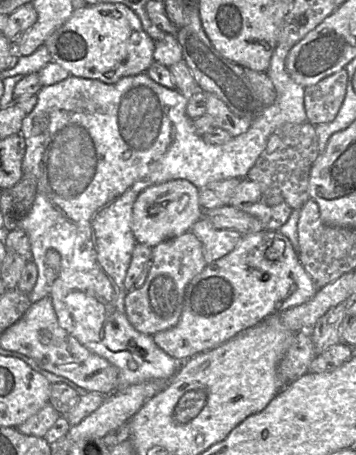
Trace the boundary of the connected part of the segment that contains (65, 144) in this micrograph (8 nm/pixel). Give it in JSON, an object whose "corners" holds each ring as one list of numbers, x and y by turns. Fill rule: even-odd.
{"corners":[[277,45,271,57,269,68,265,72,276,90,277,97,275,102,272,105,264,107,261,114,254,119,249,129,244,134,232,137,230,141,222,145,209,144,205,142,202,137,198,136,194,130,193,120,191,120,186,114,187,98,177,89,168,89,156,83,147,75,147,73,122,77,114,84,107,84,98,79,88,79,70,75,68,78,56,84,43,86,37,93,37,103,35,107,23,119,20,131,26,143,26,151,23,159,23,173,31,173,37,180,35,200,31,210,22,221,20,227,20,229,26,232,29,238,32,253,31,260,36,265,38,272,36,284,33,290,28,294,29,300,31,304,34,304,44,297,51,298,61,328,85,348,96,355,105,358,118,369,119,387,117,390,125,389,131,385,148,380,170,381,180,366,180,363,177,360,166,354,155,344,152,336,140,333,134,329,126,316,125,297,127,291,124,287,124,280,131,262,133,249,137,243,132,231,132,208,137,196,150,186,170,180,185,179,200,189,214,181,231,178,247,178,249,170,254,166,256,160,266,148,269,137,276,129,284,124,300,124,307,121,304,107,305,88,291,79,285,67,285,60,290,48,291,47,287,45],[50,250,54,250,60,255,60,270,58,273,54,272,45,263,46,253]]}

